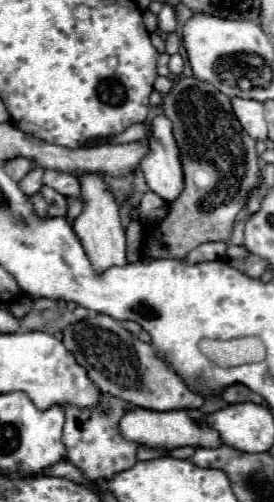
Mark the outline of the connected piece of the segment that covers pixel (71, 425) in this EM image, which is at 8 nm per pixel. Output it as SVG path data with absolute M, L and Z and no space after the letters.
M104 396L98 408L74 408L66 406L66 424L64 424L64 434L62 442L68 450L68 462L78 466L86 478L96 480L96 478L110 478L116 472L128 470L136 464L136 450L138 444L128 442L120 436L118 432L118 420L120 416L128 410L134 408L128 402L114 398L114 396Z

